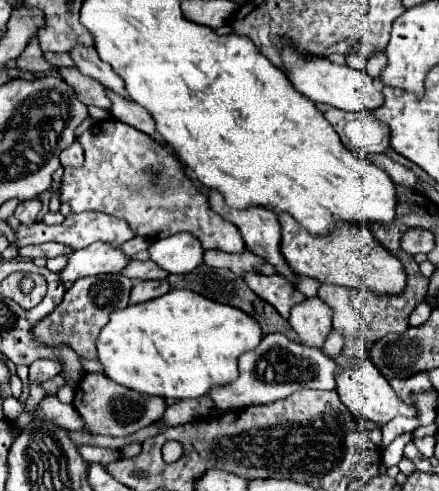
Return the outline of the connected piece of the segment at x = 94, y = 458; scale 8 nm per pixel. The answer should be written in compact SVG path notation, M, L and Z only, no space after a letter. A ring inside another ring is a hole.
M92 445L79 446L78 451L87 462L108 464L116 461L120 457L117 451Z

